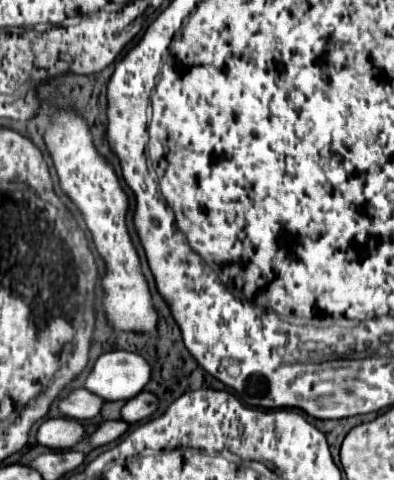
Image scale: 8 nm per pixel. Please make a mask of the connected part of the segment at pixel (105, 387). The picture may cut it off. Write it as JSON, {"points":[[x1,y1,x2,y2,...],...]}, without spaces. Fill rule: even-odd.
{"points":[[110,351,98,357,86,379,86,389,106,401,132,399,150,381,148,361,132,351]]}

